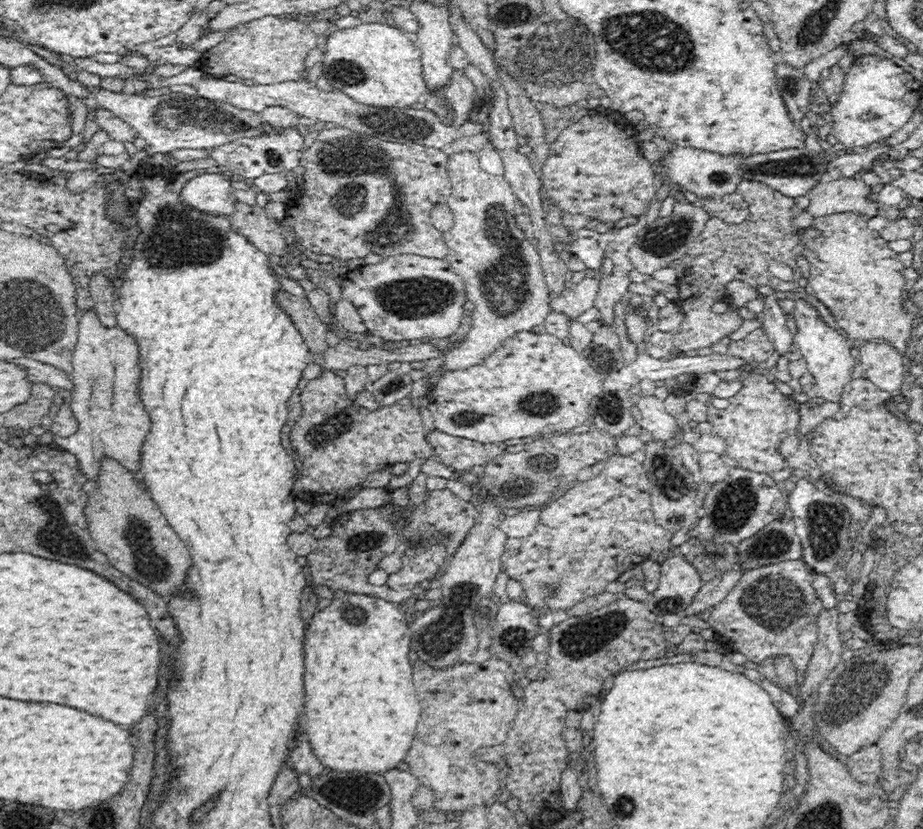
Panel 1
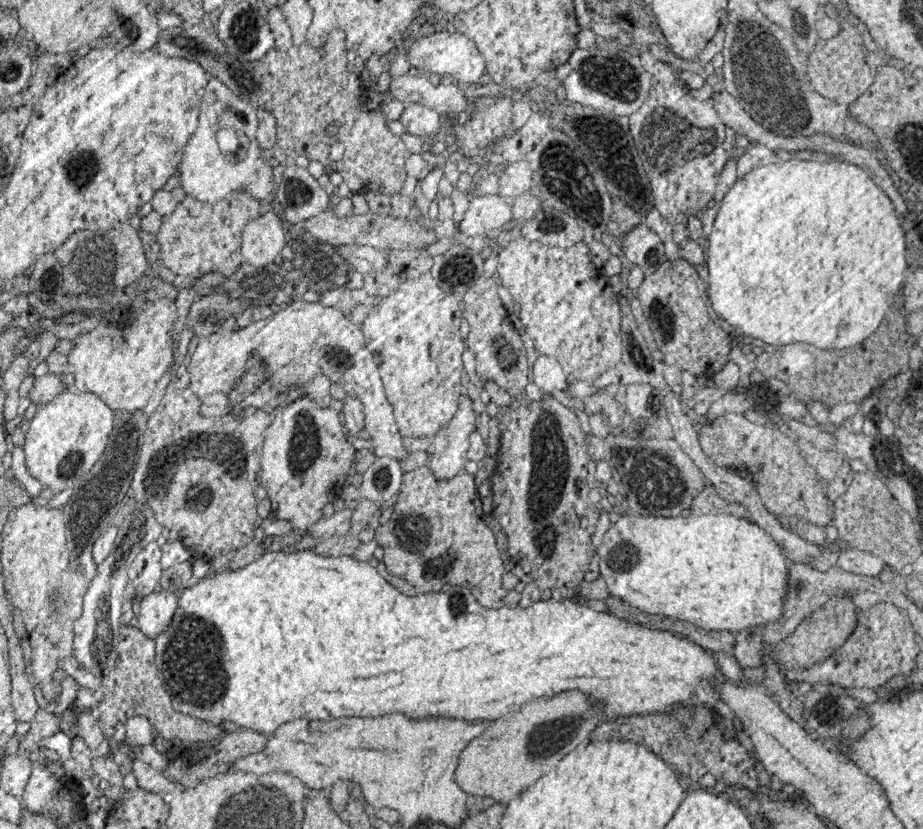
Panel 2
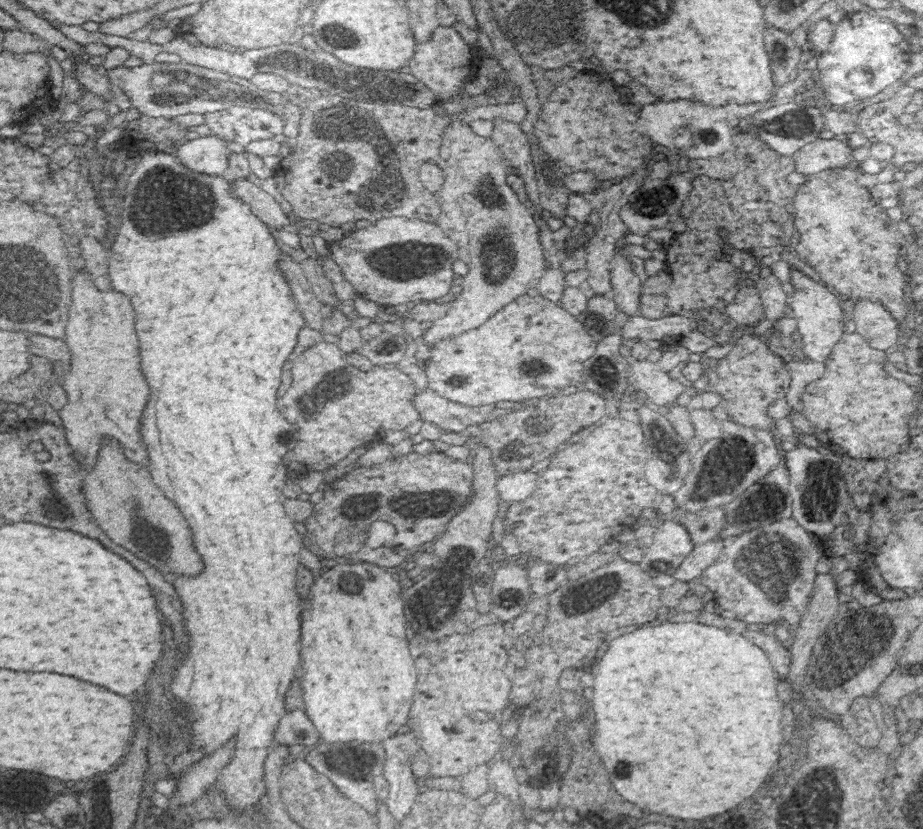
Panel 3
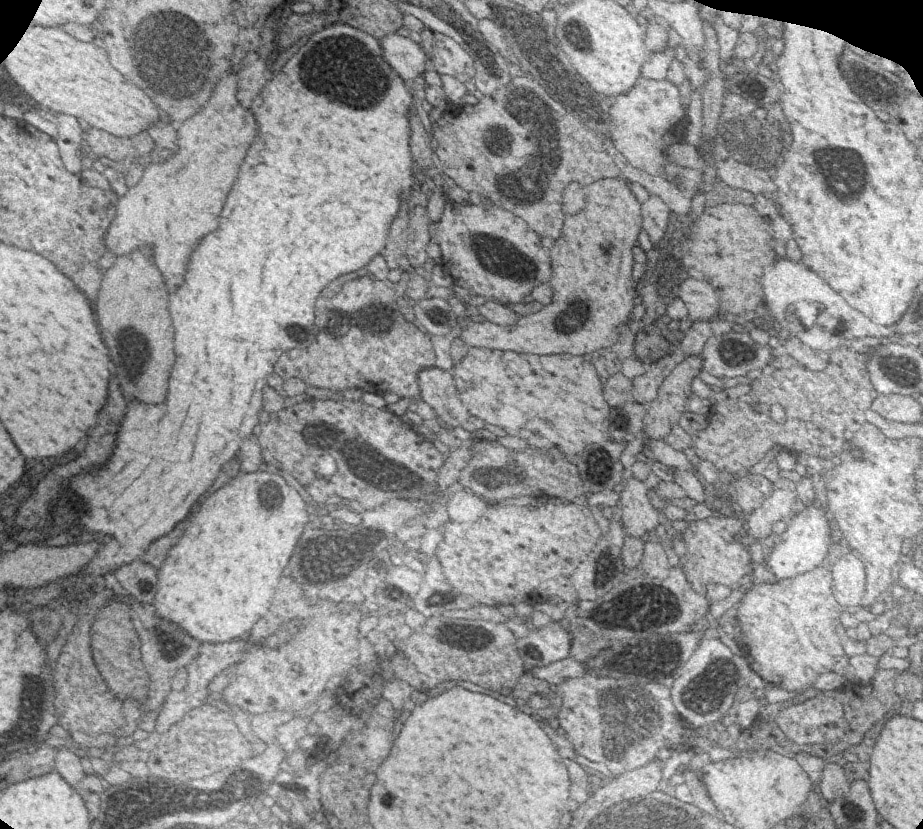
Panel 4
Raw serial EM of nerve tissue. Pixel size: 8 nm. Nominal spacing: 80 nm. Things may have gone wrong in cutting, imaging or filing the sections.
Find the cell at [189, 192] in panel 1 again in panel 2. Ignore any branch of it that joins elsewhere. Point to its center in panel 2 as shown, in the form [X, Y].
[156, 610]

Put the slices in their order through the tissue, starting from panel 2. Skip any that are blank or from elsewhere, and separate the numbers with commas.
2, 4, 3, 1

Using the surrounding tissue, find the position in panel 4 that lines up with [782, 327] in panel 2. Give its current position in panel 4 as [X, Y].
[409, 743]

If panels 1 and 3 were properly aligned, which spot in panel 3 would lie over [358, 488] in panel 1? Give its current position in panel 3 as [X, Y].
[353, 450]

